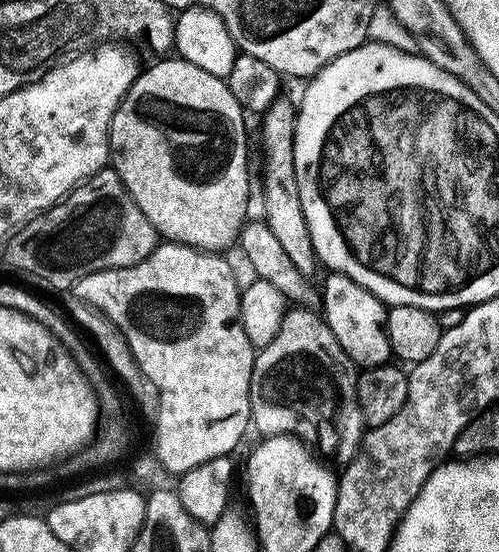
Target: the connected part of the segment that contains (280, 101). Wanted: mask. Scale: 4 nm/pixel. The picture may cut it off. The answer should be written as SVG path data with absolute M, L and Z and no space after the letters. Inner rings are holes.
M277 97L262 114L264 116L264 127L260 130L260 142L264 145L264 171L260 174L260 198L264 201L262 221L281 242L286 256L294 260L294 268L298 268L298 272L312 276L315 275L316 266L318 267L318 259L312 247L296 183L294 168L296 111L297 107L293 103L291 106L286 99Z

